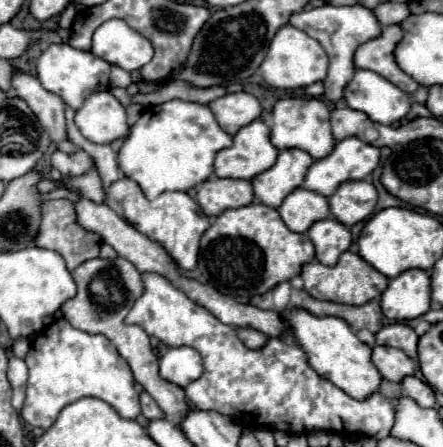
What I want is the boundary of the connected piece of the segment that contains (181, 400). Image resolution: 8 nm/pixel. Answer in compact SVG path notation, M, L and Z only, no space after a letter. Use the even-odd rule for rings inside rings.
M98 257L98 259L84 261L80 267L76 267L72 271L72 277L76 281L76 285L78 285L78 295L72 297L72 299L68 299L62 305L62 313L64 313L66 321L72 327L80 329L80 331L106 335L116 345L120 357L124 357L126 363L130 365L134 379L160 405L160 409L164 411L164 417L172 425L180 427L182 419L190 411L190 403L188 403L188 399L184 395L184 389L180 389L178 385L172 385L172 383L164 381L158 375L158 359L156 359L156 355L154 355L154 351L150 347L150 339L148 339L146 331L142 327L138 327L138 325L126 325L124 323L126 313L130 311L130 307L142 295L142 289L144 289L138 269L130 261L126 261L122 257L116 257L112 261L106 261L106 259ZM104 289L108 291L106 297L104 297Z

